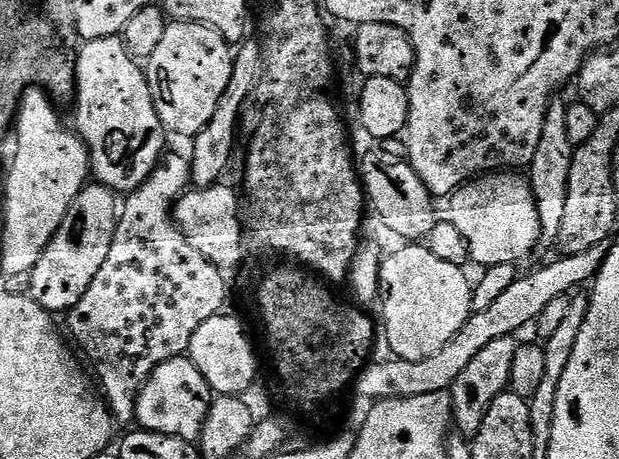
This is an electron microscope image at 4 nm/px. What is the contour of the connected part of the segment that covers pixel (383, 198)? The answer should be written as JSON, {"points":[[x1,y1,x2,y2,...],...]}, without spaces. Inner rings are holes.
{"points":[[369,153,359,161,359,176,368,204,381,216,381,221,397,237,406,237,406,242,417,243,428,238,437,225,438,214,429,213,431,198,427,187,415,175,408,160,396,161,389,153]]}

